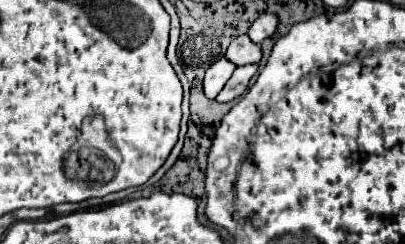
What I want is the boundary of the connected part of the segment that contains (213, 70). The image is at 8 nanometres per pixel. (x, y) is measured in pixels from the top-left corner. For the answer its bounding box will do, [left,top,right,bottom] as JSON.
[203,57,237,99]

